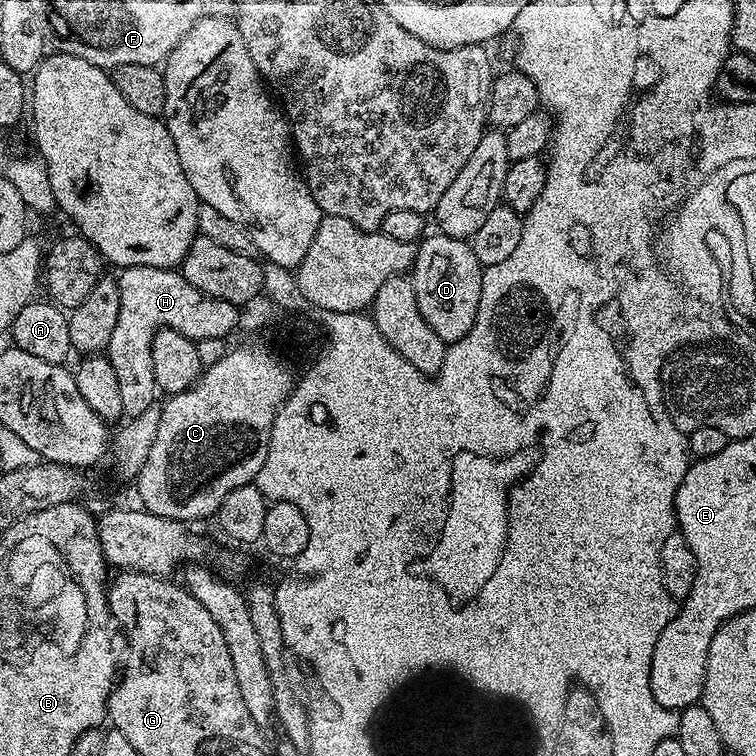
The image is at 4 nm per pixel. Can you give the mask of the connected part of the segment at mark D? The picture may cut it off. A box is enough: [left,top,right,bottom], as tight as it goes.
[410,235,484,345]

